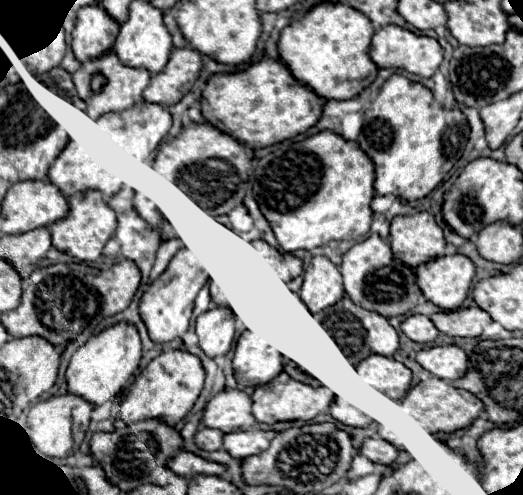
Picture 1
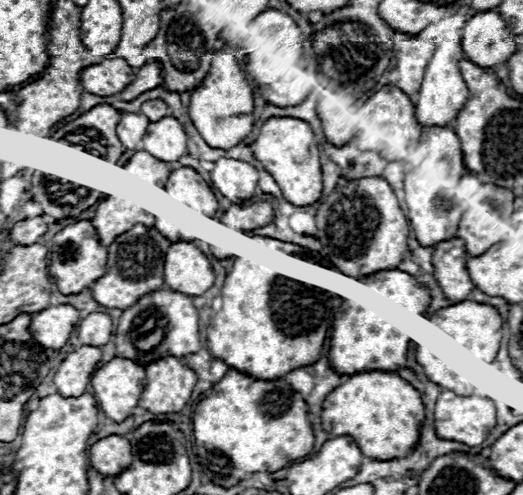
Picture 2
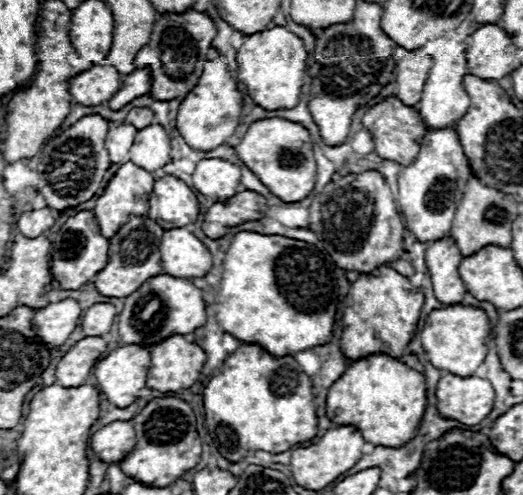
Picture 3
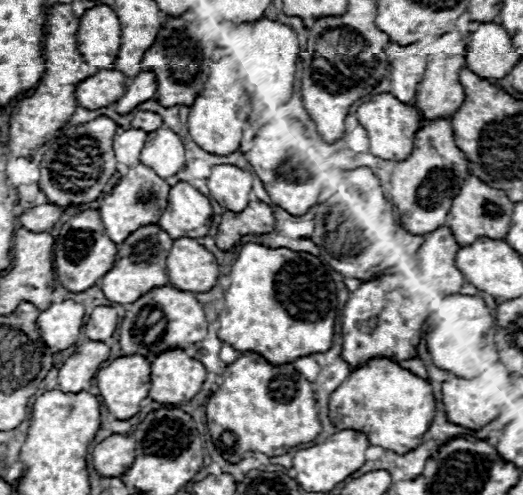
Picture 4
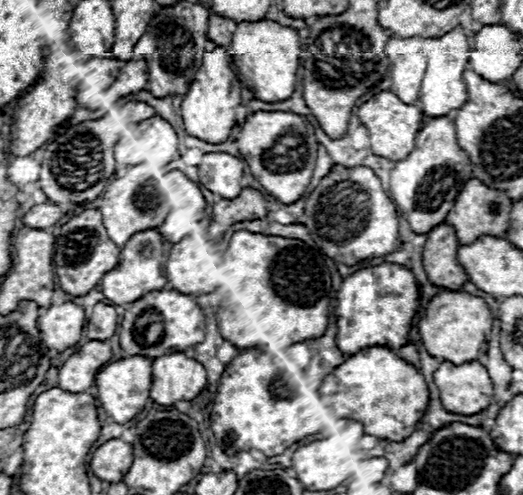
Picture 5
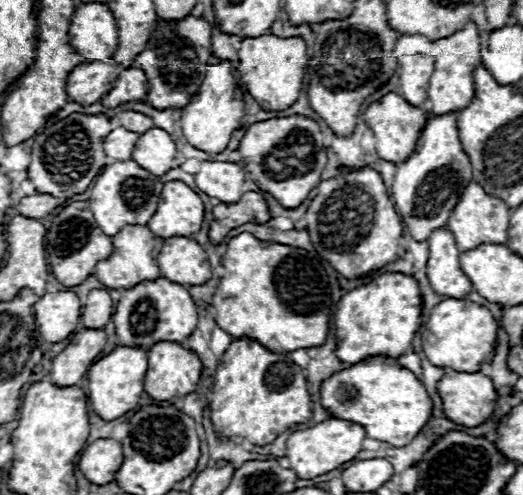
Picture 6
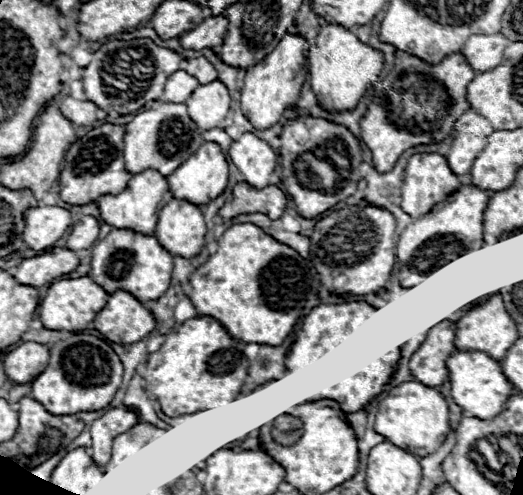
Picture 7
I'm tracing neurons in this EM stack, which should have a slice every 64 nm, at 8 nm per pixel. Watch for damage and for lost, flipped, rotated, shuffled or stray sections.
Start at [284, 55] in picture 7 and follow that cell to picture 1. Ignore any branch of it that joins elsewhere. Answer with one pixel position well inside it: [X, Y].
[167, 385]

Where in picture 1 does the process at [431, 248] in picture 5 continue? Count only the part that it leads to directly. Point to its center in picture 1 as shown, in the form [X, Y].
[165, 88]

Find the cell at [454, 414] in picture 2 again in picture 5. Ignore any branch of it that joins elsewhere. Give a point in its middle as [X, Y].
[465, 389]

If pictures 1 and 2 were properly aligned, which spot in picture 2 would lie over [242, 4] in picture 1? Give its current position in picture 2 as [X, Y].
[456, 385]

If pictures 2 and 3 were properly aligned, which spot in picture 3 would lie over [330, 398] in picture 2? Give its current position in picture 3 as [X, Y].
[333, 386]

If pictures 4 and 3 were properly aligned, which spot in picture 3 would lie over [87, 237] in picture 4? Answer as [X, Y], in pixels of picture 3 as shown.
[83, 238]

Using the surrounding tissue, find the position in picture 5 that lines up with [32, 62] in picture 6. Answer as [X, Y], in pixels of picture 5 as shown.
[41, 72]

